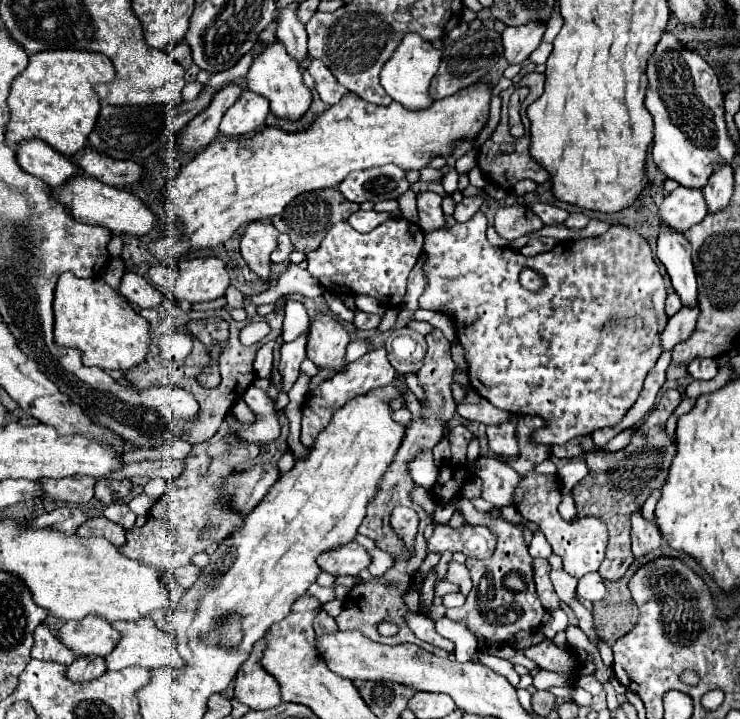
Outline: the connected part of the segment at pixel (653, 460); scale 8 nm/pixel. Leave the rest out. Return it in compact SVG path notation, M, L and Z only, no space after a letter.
M669 388L661 394L655 410L637 426L635 434L631 436L631 442L621 448L619 452L591 452L591 446L573 444L571 454L585 454L589 474L575 486L575 506L579 516L595 516L607 522L609 526L609 548L607 558L599 566L599 574L605 582L615 582L625 576L627 568L633 562L631 554L631 524L629 518L633 512L637 512L649 494L655 488L661 488L667 482L669 466L675 458L677 442L665 434L665 424L675 406L681 402L681 392L677 388Z

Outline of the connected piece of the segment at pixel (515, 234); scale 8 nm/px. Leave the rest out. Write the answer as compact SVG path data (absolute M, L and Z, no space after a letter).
M521 204L505 206L499 208L495 214L495 230L505 240L517 240L541 228L543 222L539 222L539 218L529 210L529 206L521 206Z

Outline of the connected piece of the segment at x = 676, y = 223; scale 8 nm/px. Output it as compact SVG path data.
M679 186L673 190L659 206L659 218L663 226L685 232L691 226L699 224L707 214L707 204L703 200L701 190L691 190Z

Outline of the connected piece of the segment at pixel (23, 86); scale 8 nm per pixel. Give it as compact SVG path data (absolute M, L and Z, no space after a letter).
M45 50L43 54L31 54L27 68L11 82L11 94L7 98L11 110L5 130L7 142L13 146L27 138L39 138L63 156L79 152L87 144L87 136L99 114L99 96L93 86L113 78L115 68L111 60L99 52Z

